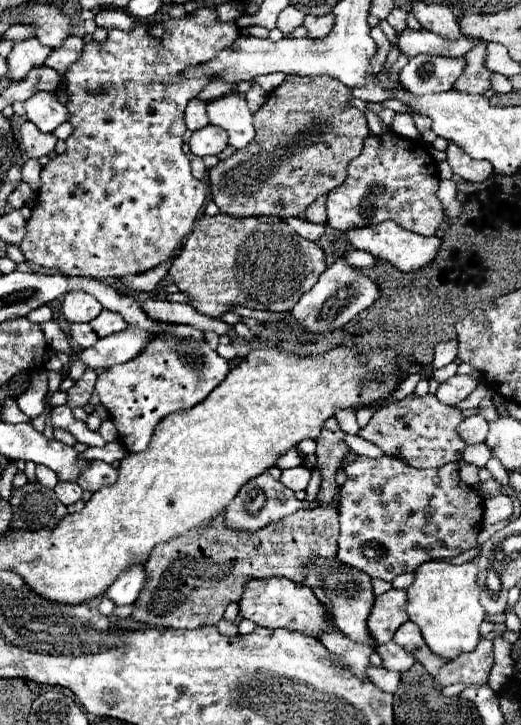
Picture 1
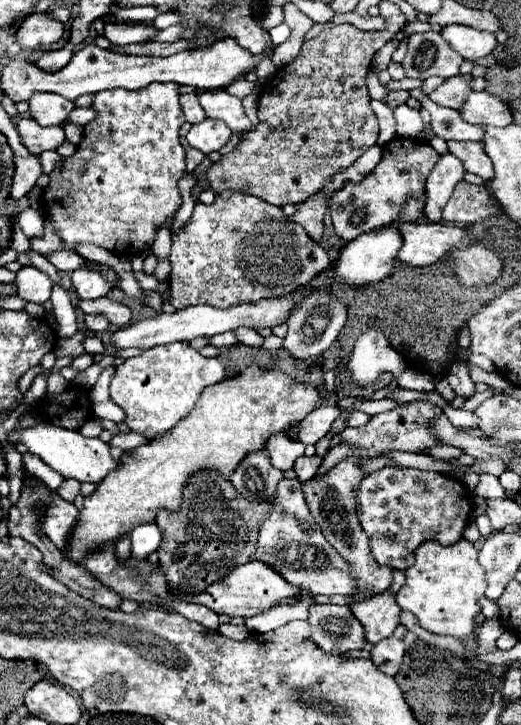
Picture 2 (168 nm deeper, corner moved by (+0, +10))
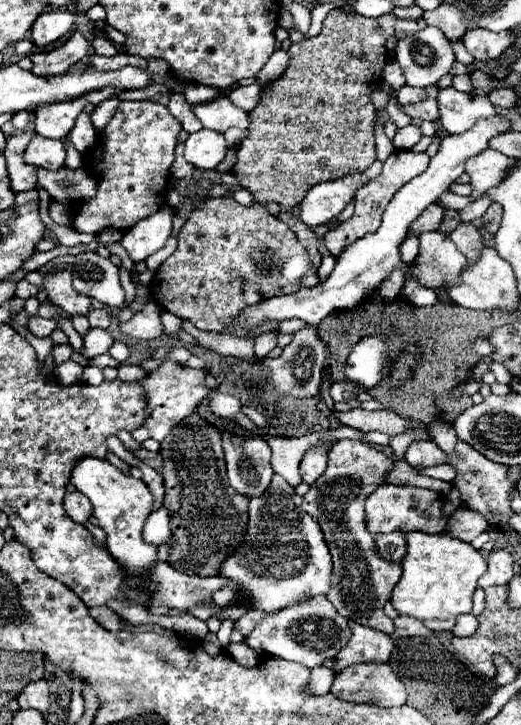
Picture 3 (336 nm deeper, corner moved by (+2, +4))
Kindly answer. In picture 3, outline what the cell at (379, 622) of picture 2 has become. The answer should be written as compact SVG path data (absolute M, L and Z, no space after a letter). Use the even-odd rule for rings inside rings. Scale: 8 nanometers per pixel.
M351 620L351 640L349 644L337 654L337 666L335 672L341 672L345 666L357 664L357 662L387 662L393 650L393 638L385 632L379 632L375 628L363 626L359 622Z

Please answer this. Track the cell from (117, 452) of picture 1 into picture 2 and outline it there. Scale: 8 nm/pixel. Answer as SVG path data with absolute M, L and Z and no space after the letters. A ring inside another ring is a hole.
M135 432L121 434L121 436L119 436L119 446L121 446L121 448L127 448L127 450L133 450L133 448L143 446L143 444L147 444L147 442L149 442L149 440L147 440L145 436L139 436L139 434L135 434Z

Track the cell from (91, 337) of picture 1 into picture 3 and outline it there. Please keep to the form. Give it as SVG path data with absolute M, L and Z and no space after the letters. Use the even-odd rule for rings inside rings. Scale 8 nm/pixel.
M97 308L97 310L91 310L89 314L87 314L87 320L89 320L89 324L91 326L95 326L95 328L109 328L109 324L111 324L111 314L107 312L107 310L103 310L103 308Z

